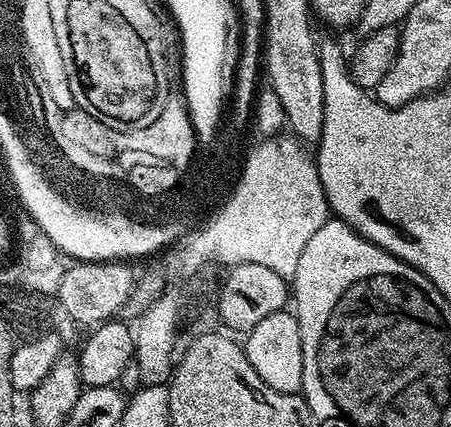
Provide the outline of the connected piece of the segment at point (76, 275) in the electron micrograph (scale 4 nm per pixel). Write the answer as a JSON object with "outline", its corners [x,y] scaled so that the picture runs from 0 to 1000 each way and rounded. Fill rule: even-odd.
{"outline":[[[242,609],[237,614],[171,611],[144,630],[133,649],[120,698],[133,705],[133,717],[169,754],[180,754],[193,768],[211,768],[224,754],[259,742],[266,724],[286,710],[297,677],[293,632],[282,611]]]}

